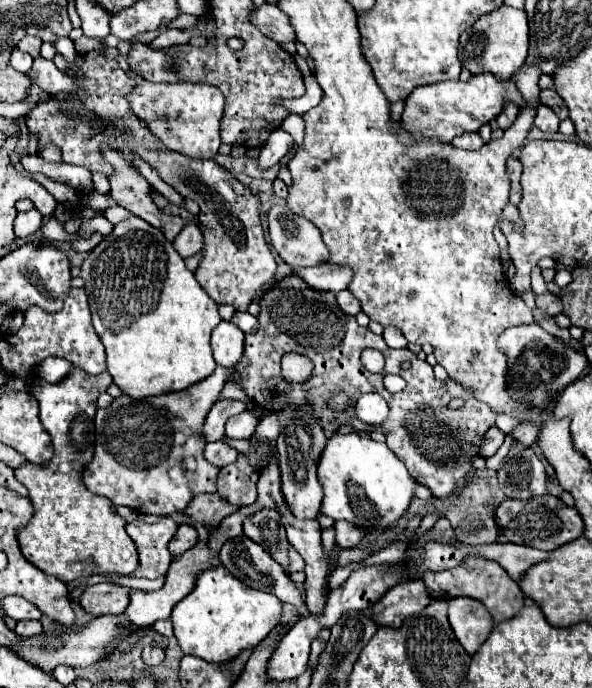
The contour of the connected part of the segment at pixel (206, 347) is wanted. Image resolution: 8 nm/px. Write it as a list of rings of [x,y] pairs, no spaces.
[[[127,216],[81,266],[93,326],[107,352],[107,372],[131,398],[185,390],[213,374],[211,332],[221,322],[217,304],[185,268],[163,232],[139,216]]]

